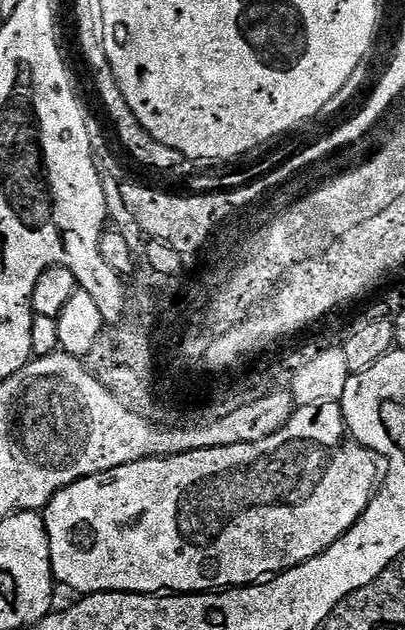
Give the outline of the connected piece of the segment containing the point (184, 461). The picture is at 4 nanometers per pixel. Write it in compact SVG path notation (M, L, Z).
M340 401L303 405L294 408L287 423L271 435L253 443L235 443L231 447L196 449L190 453L174 453L171 457L148 457L146 461L132 461L95 475L80 477L75 483L63 487L50 499L43 510L45 530L51 547L51 567L54 578L61 581L77 595L91 593L151 593L154 595L183 593L207 593L224 591L247 585L256 585L262 579L286 573L296 565L315 559L327 551L344 533L353 526L369 506L379 485L378 458L350 437L345 428L345 416Z

